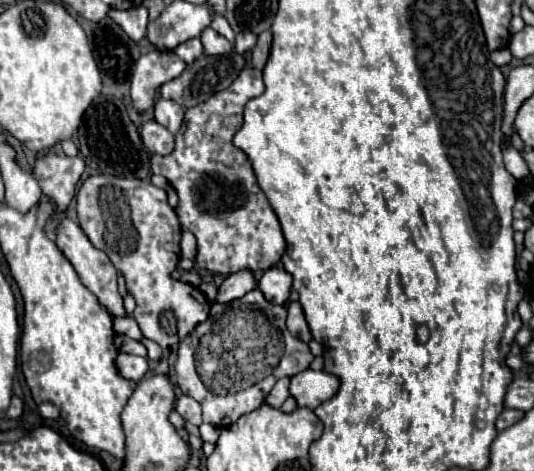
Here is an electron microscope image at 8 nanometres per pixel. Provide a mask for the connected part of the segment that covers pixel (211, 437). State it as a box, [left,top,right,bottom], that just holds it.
[199,423,221,444]

